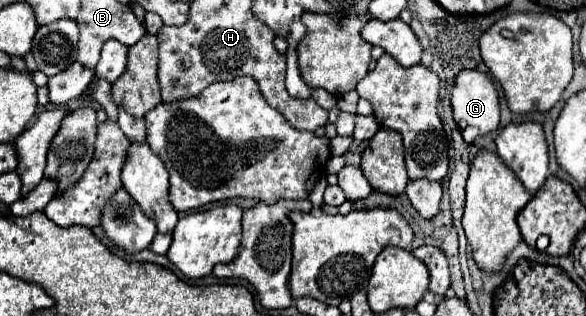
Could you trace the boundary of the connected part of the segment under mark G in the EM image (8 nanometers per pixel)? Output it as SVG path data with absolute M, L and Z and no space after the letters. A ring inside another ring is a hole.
M462 70L454 82L452 110L454 110L454 120L466 144L474 144L476 138L494 132L500 124L500 106L498 106L498 92L490 76L478 70Z

